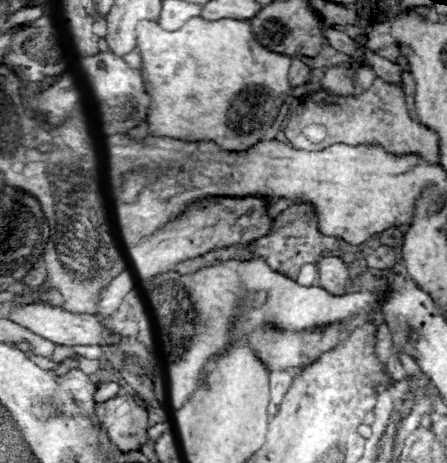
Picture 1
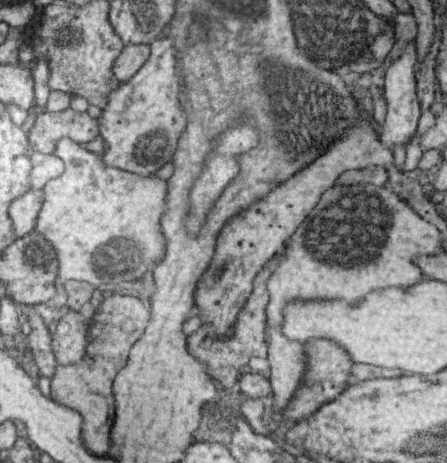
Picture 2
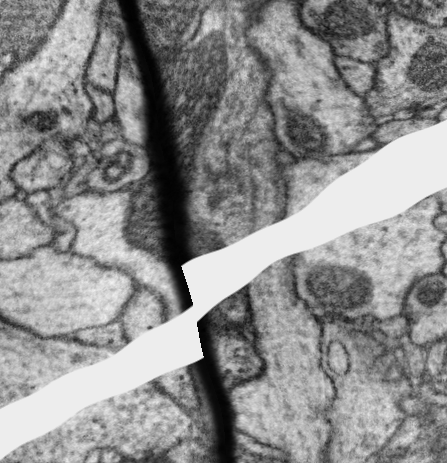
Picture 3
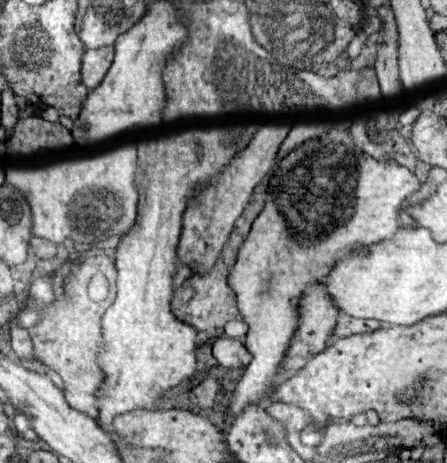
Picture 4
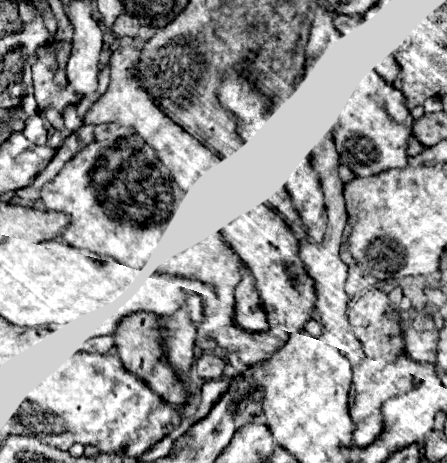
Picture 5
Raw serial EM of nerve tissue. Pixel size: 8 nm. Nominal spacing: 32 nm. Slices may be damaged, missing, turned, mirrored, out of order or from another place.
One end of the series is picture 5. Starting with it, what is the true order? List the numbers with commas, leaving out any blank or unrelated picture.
5, 2, 1, 4, 3

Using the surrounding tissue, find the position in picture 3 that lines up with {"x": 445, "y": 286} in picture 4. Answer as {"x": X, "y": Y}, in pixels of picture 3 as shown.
{"x": 13, "y": 296}

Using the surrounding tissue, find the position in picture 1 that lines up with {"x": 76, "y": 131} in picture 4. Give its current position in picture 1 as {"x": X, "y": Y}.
{"x": 108, "y": 56}

